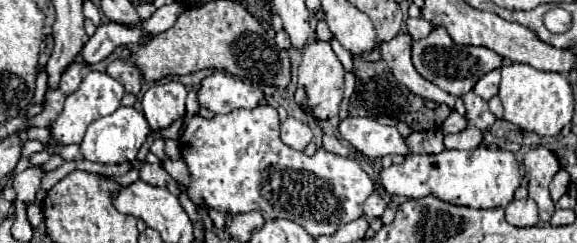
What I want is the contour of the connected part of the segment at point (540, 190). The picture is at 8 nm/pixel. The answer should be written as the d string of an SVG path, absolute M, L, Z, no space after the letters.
M537 147L537 149L529 149L523 155L521 167L525 167L529 197L539 207L539 219L547 223L555 211L555 203L551 201L549 195L549 183L553 175L559 171L559 161L549 149Z

